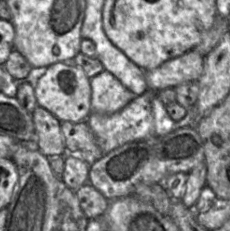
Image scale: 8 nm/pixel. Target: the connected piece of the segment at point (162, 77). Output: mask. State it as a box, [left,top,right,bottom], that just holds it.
[145,50,205,91]

